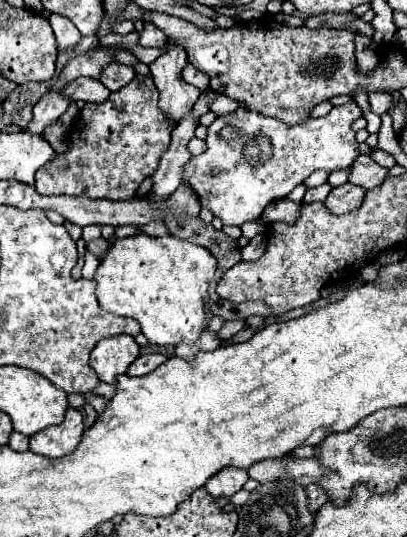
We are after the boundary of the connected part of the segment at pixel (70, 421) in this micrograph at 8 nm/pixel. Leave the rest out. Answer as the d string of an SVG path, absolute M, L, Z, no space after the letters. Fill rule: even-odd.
M69 408L63 424L49 426L29 438L29 442L31 442L29 450L35 454L43 454L47 458L67 456L81 442L83 430L85 430L85 426L83 426L81 412L75 408Z

